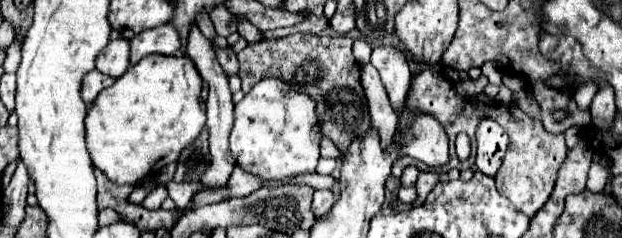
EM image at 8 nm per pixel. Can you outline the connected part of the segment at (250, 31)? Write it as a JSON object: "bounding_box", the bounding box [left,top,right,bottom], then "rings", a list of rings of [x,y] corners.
{"bounding_box":[238,17,264,43],"rings":[[[238,17],[238,33],[240,33],[240,37],[244,37],[248,43],[254,43],[254,41],[262,41],[262,39],[264,39],[264,35],[262,35],[250,21],[246,21],[244,17]]]}

